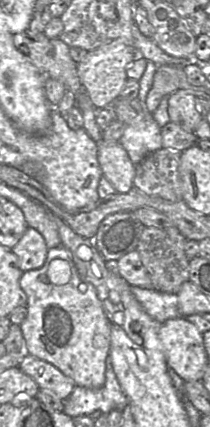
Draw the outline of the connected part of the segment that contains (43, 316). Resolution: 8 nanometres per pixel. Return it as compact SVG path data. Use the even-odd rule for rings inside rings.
M63 245L50 248L41 268L23 272L20 286L27 295L27 316L20 325L27 353L53 364L63 374L70 377L77 386L101 388L106 381L106 359L110 353L110 335L113 323L106 315L95 287L81 278L70 250ZM54 259L67 260L71 263L71 279L65 285L54 285L46 276L48 266Z

